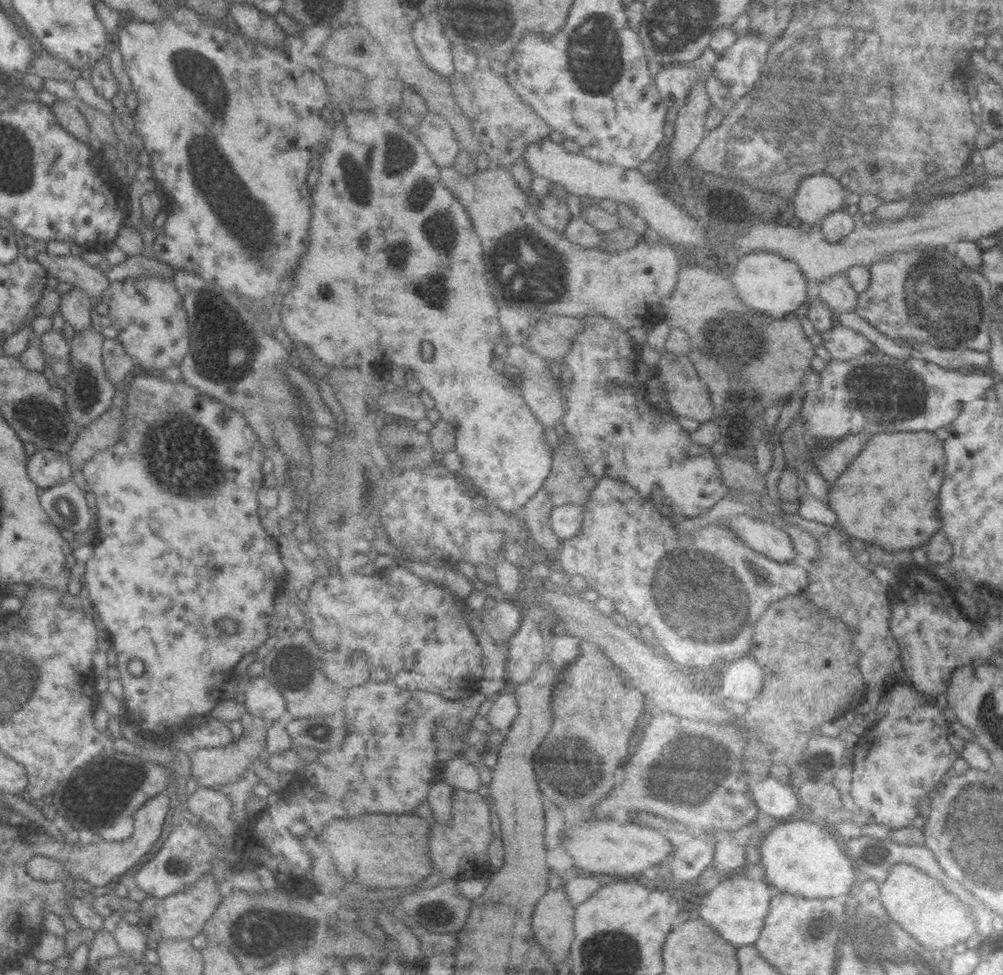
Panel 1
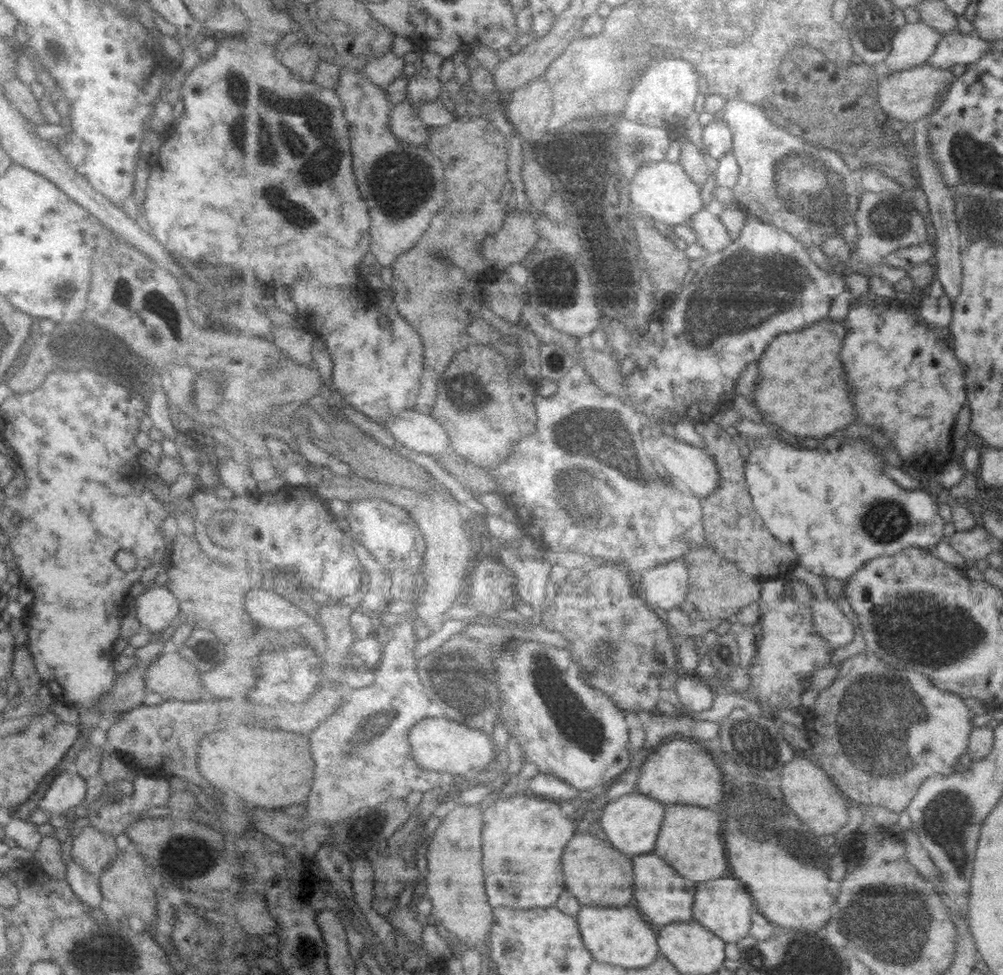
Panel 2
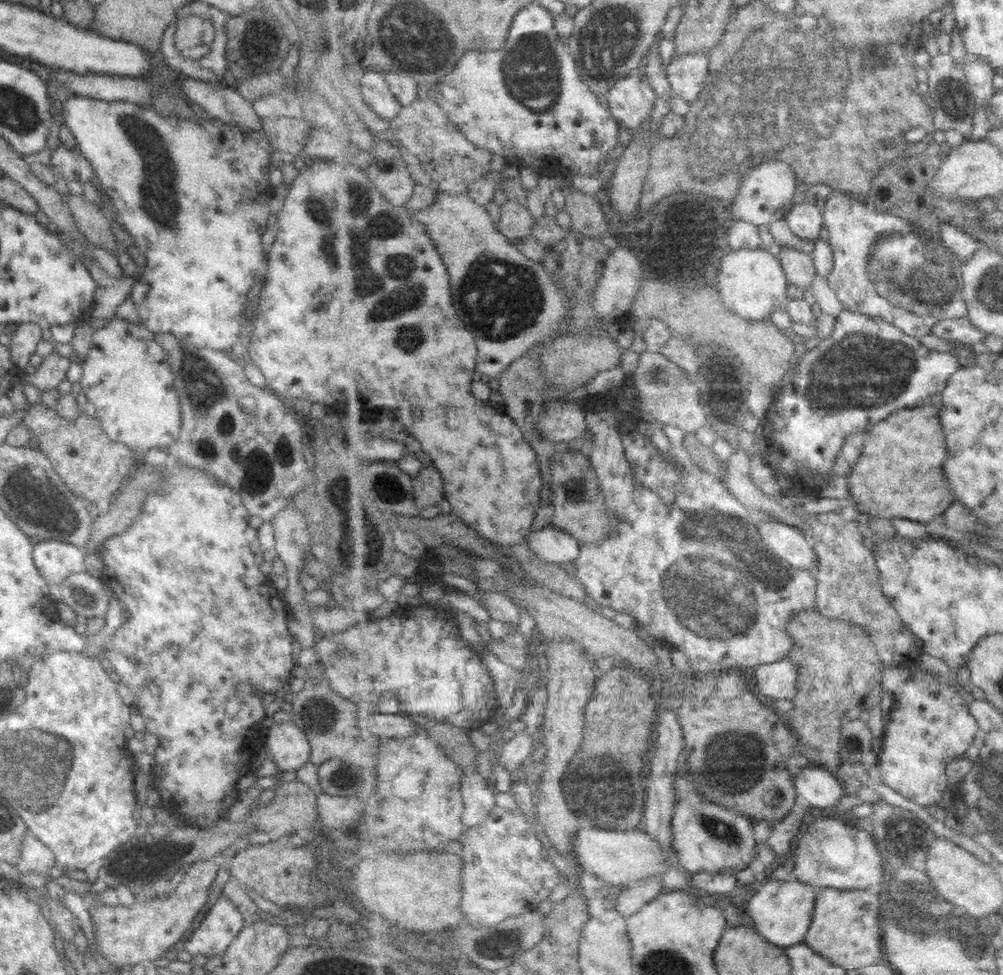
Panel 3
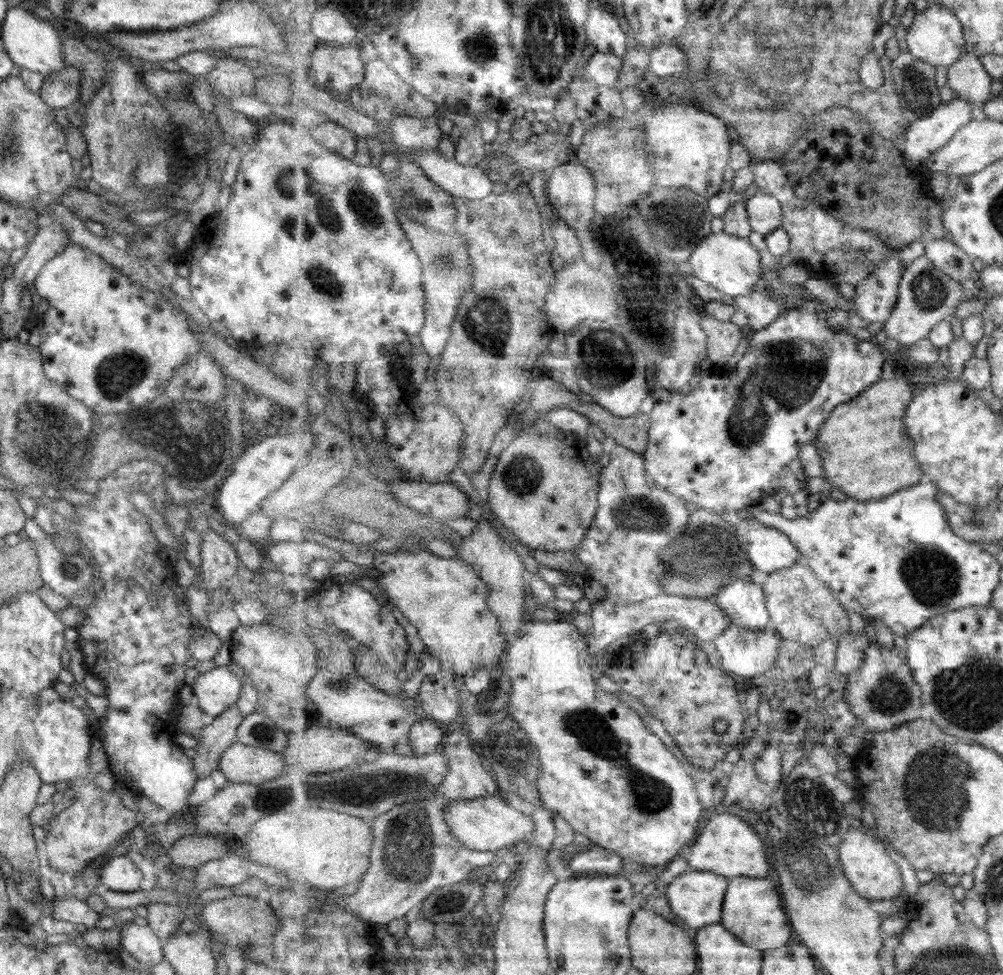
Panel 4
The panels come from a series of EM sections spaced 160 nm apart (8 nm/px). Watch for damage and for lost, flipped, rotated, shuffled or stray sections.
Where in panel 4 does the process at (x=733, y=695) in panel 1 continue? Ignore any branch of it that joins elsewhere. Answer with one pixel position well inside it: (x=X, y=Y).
(x=745, y=652)

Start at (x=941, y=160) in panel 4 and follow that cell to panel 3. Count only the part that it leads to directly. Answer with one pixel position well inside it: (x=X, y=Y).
(x=977, y=171)

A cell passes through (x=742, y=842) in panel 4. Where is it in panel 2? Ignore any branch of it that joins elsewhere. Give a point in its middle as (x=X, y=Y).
(x=679, y=772)

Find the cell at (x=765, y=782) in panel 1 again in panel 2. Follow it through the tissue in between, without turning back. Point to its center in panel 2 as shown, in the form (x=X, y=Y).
(x=696, y=696)

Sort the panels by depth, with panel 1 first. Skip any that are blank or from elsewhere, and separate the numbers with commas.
1, 3, 2, 4

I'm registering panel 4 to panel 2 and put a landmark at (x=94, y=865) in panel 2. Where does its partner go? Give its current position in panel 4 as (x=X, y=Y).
(x=162, y=952)

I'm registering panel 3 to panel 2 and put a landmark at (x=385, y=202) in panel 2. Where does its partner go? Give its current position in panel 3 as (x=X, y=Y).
(x=482, y=316)

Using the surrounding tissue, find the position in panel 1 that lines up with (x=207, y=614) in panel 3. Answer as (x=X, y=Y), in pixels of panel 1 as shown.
(x=196, y=549)

